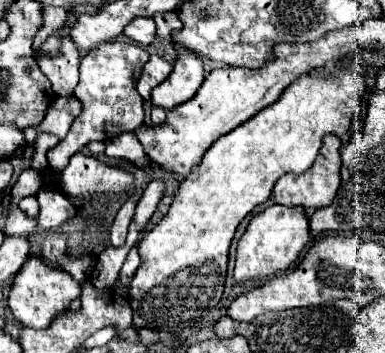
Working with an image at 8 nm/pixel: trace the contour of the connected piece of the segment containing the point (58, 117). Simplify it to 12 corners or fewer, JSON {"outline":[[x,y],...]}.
{"outline":[[74,96],[56,98],[35,127],[22,131],[31,157],[40,132],[66,136],[78,116]]}

